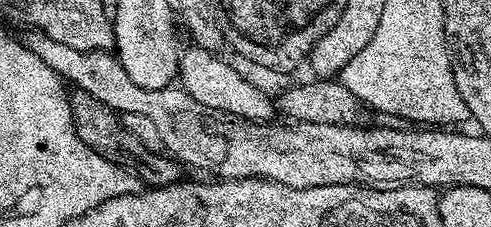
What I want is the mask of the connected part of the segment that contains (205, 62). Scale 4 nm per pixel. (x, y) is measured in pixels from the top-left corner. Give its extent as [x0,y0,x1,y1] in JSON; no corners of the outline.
[178,47,276,122]

